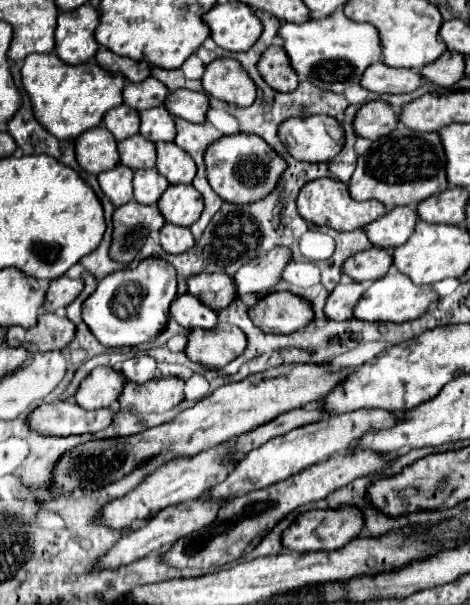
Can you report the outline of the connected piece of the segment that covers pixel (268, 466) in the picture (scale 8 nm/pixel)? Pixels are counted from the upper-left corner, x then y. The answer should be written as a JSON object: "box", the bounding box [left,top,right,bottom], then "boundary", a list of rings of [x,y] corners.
{"box":[210,412,396,498],"boundary":[[[344,412],[342,416],[326,416],[320,422],[294,428],[282,436],[276,436],[274,440],[268,440],[266,444],[262,444],[262,448],[254,448],[254,452],[250,452],[246,458],[242,458],[242,462],[236,466],[236,470],[222,484],[214,486],[210,490],[210,494],[214,498],[242,496],[250,490],[260,490],[274,482],[286,480],[288,476],[300,472],[316,462],[322,462],[336,452],[350,448],[350,444],[354,444],[354,440],[358,440],[358,436],[362,436],[362,432],[366,432],[366,428],[370,428],[370,424],[390,424],[390,420],[394,420],[394,416],[396,416],[396,412]]]}

